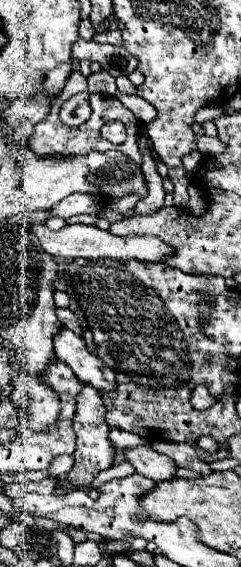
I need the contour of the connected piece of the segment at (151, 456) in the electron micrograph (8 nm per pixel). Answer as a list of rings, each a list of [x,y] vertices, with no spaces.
[[[137,445],[123,451],[125,461],[129,461],[137,473],[153,479],[153,481],[167,481],[175,477],[175,463],[157,451],[153,451],[149,445]]]

